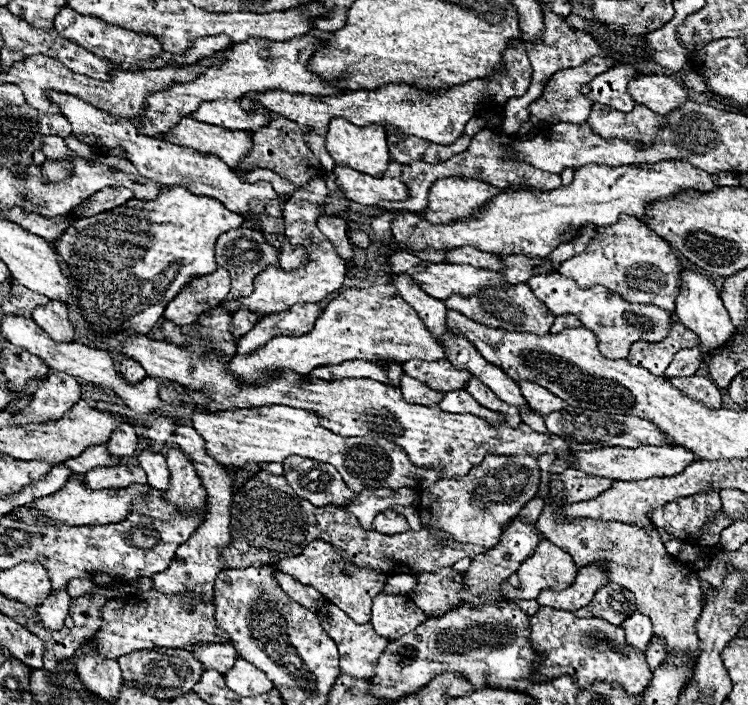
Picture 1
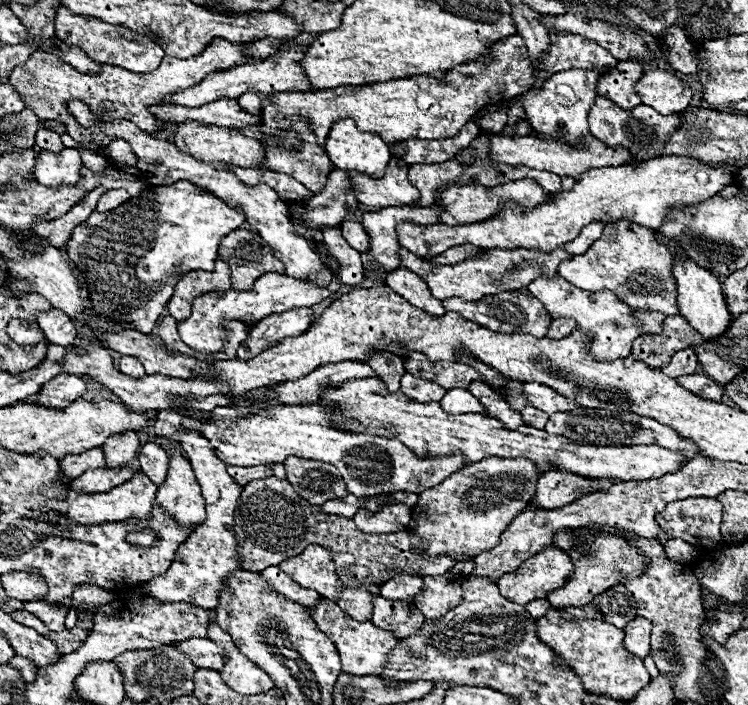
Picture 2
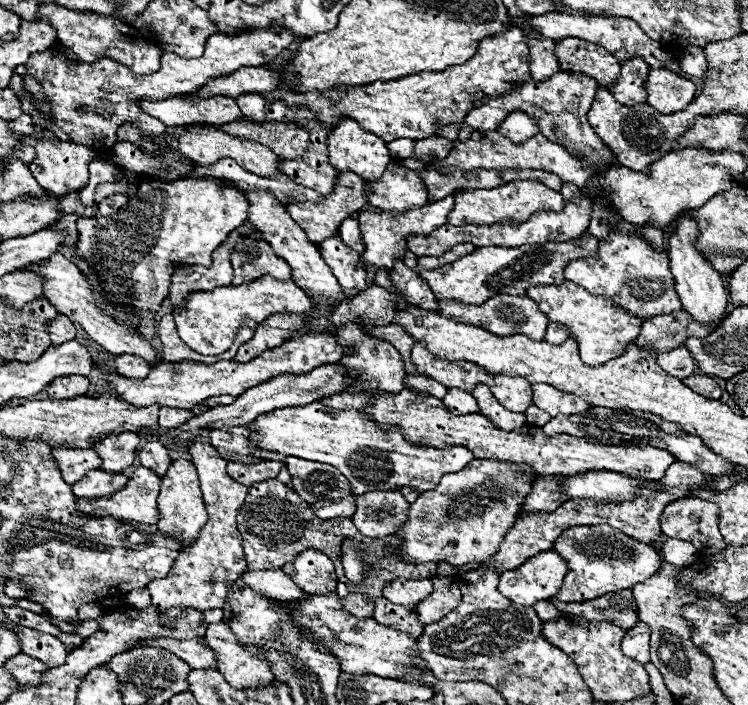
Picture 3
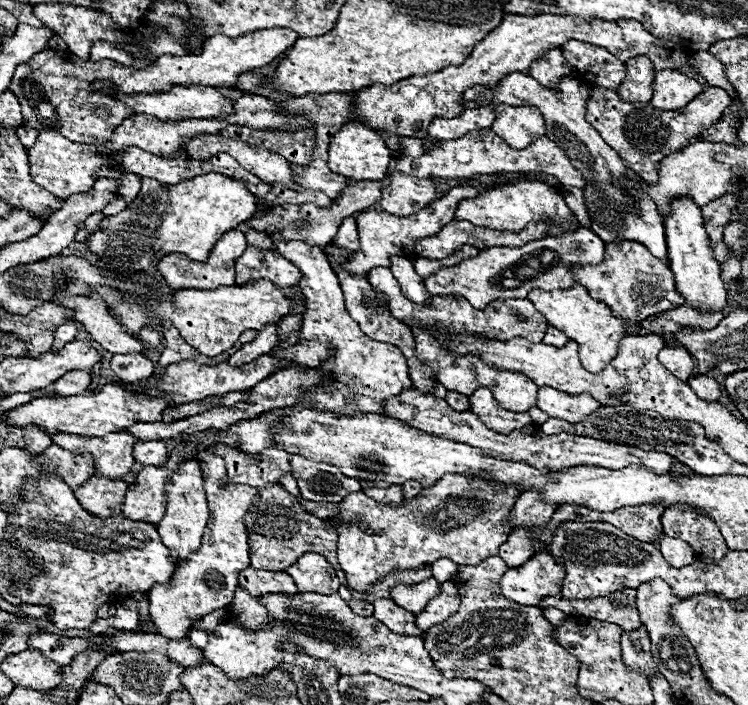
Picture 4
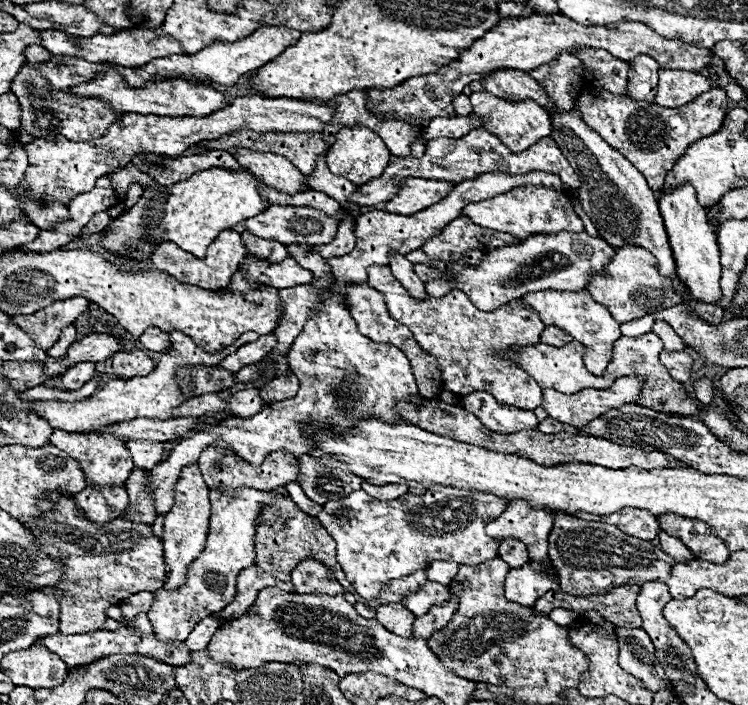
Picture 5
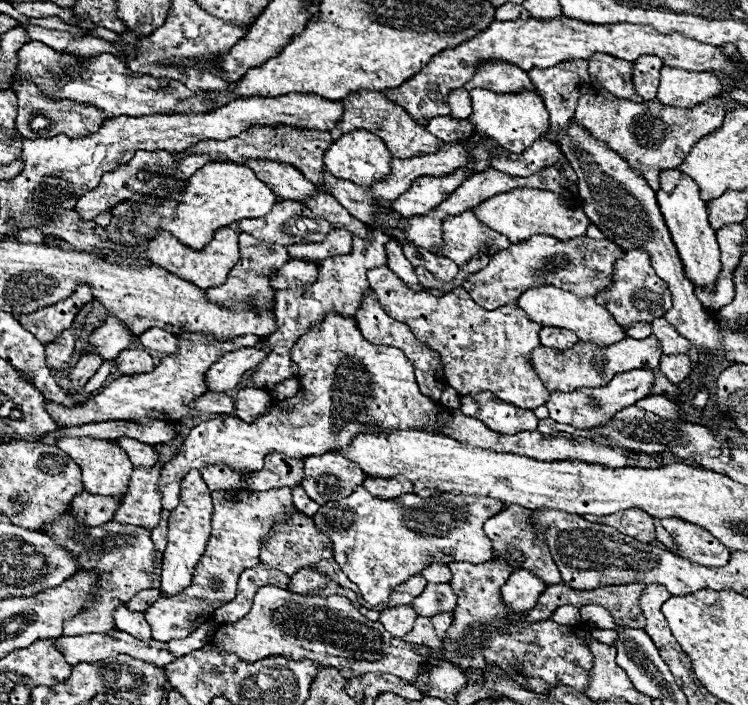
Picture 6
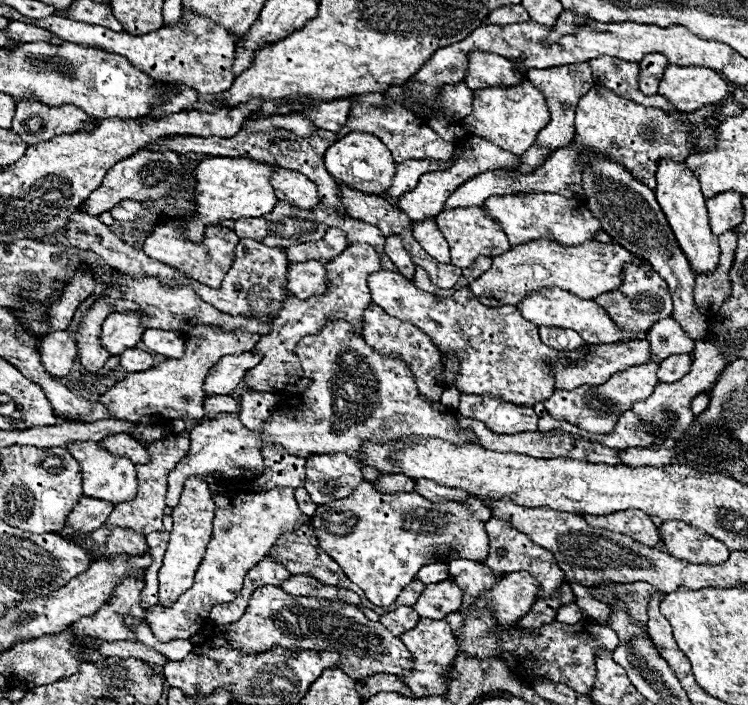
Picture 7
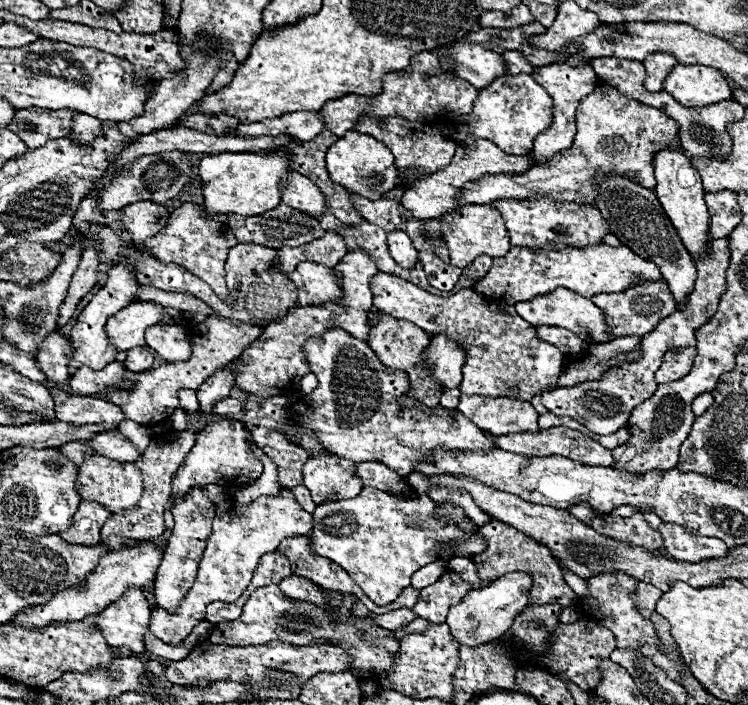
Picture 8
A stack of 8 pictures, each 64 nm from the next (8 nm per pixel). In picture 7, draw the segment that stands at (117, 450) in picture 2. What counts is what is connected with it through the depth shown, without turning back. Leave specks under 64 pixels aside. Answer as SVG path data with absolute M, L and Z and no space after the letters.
M72 442L72 444L66 444L64 448L80 462L84 496L94 496L94 498L106 500L114 506L126 502L126 500L134 500L134 494L138 494L138 488L136 488L138 478L136 478L136 468L130 460L112 456L98 442Z

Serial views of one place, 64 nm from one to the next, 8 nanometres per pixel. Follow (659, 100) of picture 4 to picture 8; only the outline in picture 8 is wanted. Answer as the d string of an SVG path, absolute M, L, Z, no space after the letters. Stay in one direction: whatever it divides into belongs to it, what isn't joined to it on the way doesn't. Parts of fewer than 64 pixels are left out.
M678 64L668 74L664 90L686 108L702 108L732 98L726 78L710 66Z

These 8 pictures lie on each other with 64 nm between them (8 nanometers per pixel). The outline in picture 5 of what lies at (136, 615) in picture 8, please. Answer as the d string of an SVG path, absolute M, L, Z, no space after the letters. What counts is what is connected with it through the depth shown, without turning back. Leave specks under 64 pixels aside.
M54 496L54 500L58 502L56 510L42 514L24 528L42 542L42 550L50 552L50 556L62 556L60 560L66 564L62 580L54 586L62 590L60 632L96 632L108 620L106 610L110 606L122 604L136 592L154 592L164 586L164 548L156 540L152 526L132 524L124 518L94 524L78 512L72 496Z

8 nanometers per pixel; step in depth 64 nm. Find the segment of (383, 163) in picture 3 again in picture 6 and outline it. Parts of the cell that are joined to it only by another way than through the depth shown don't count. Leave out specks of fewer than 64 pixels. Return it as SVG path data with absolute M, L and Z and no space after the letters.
M354 130L336 140L324 154L324 164L330 174L342 180L350 180L358 186L372 186L390 176L390 160L392 154L386 144L368 130Z

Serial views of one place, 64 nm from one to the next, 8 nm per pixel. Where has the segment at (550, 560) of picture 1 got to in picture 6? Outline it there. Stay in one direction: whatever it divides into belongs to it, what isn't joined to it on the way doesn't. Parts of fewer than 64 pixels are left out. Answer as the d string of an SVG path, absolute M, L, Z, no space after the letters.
M514 570L506 584L500 588L502 602L514 612L530 612L534 608L538 596L546 590L546 584L528 570Z

